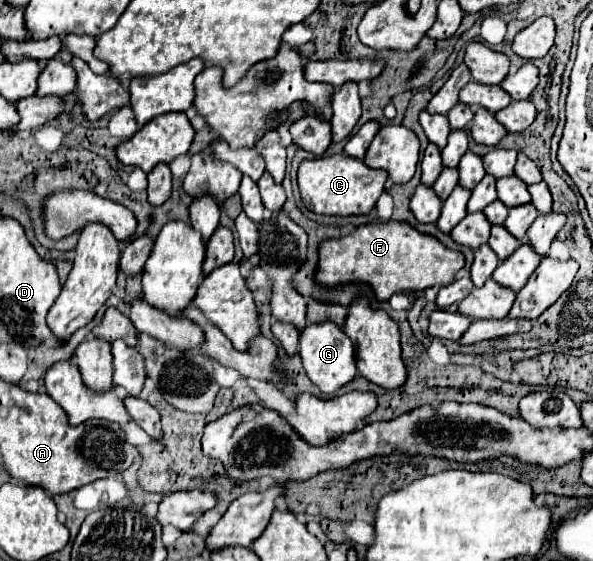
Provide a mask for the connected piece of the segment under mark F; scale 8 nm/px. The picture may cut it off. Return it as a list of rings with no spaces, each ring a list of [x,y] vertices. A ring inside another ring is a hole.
[[[382,221],[382,223],[368,223],[360,225],[354,233],[338,239],[326,239],[320,243],[320,263],[318,263],[318,273],[316,281],[326,287],[334,287],[340,283],[350,283],[350,281],[364,281],[374,287],[376,299],[386,301],[394,293],[420,293],[428,287],[444,287],[450,285],[456,279],[456,273],[464,267],[464,255],[460,251],[448,249],[442,241],[428,233],[420,233],[414,229],[408,221]]]

